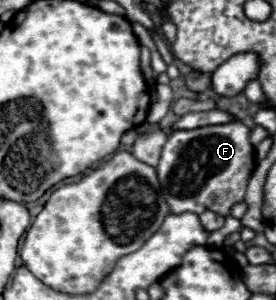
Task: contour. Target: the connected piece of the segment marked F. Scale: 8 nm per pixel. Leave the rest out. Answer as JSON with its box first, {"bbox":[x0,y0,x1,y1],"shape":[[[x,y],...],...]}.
{"bbox":[156,122,256,216],"shape":[[[228,122],[220,126],[204,126],[194,130],[174,130],[156,166],[164,200],[172,214],[214,210],[222,216],[230,214],[230,208],[244,200],[248,178],[256,166],[254,146],[250,144],[250,128],[242,122]]]}

